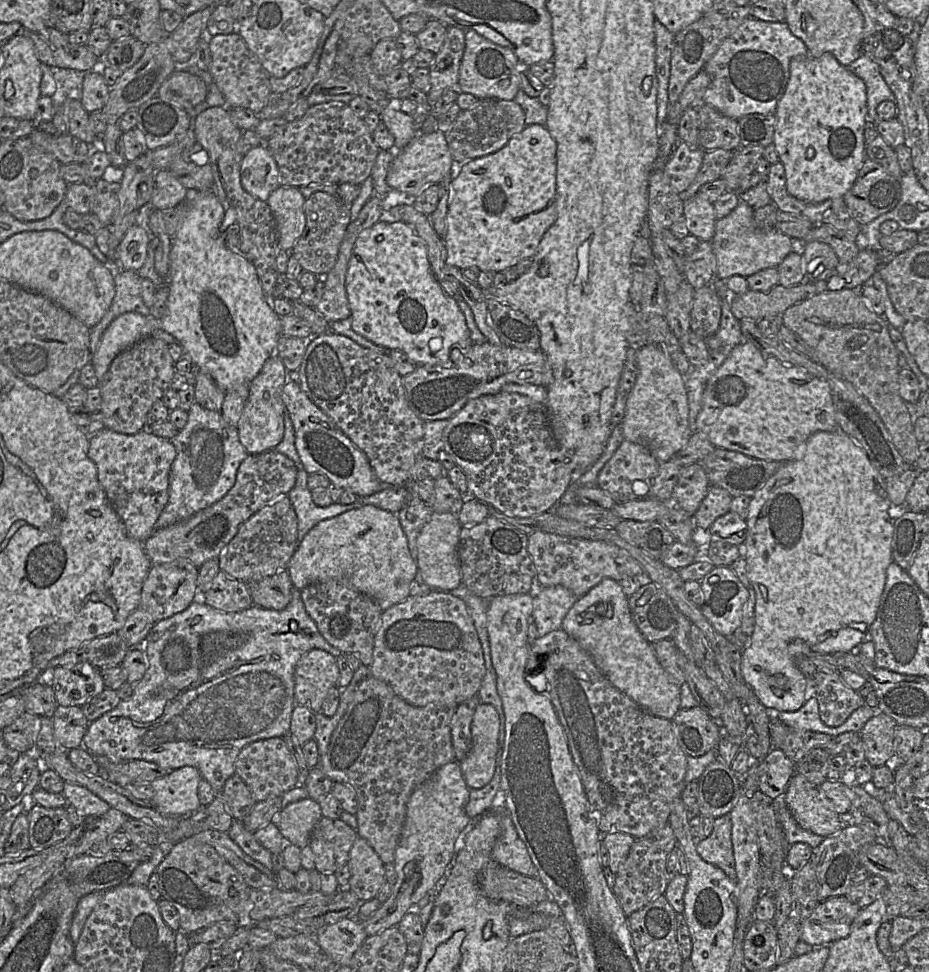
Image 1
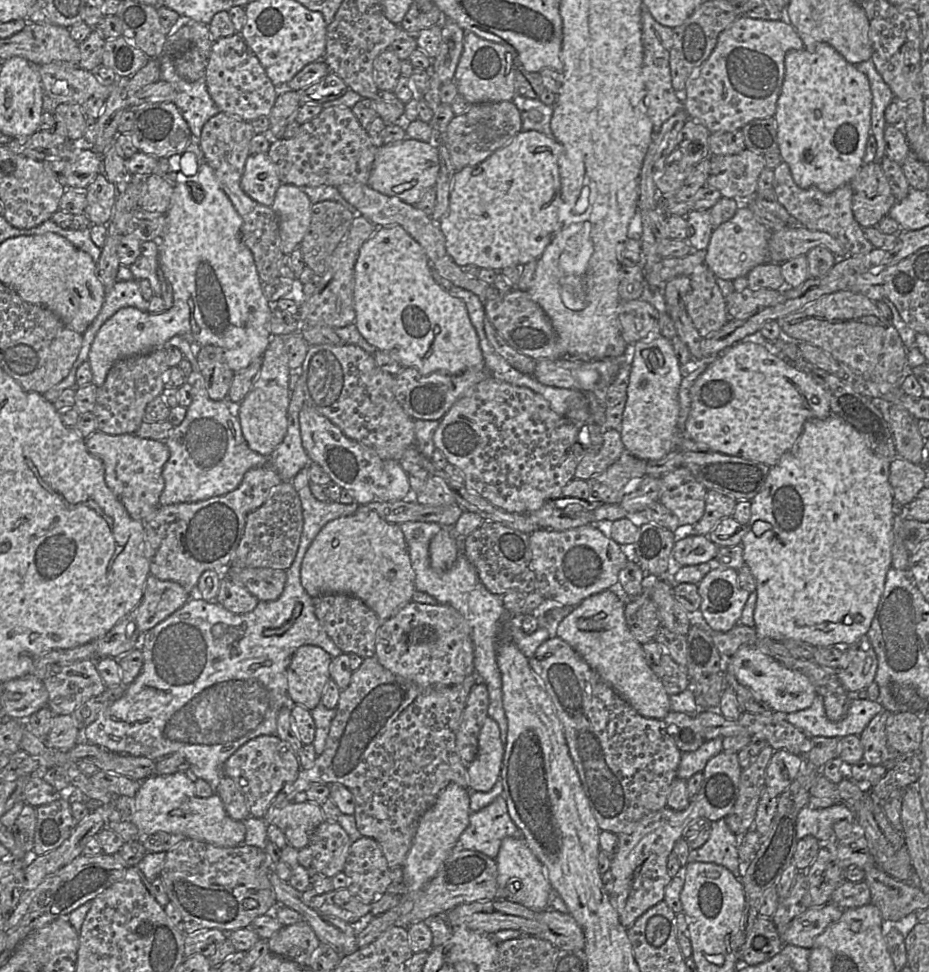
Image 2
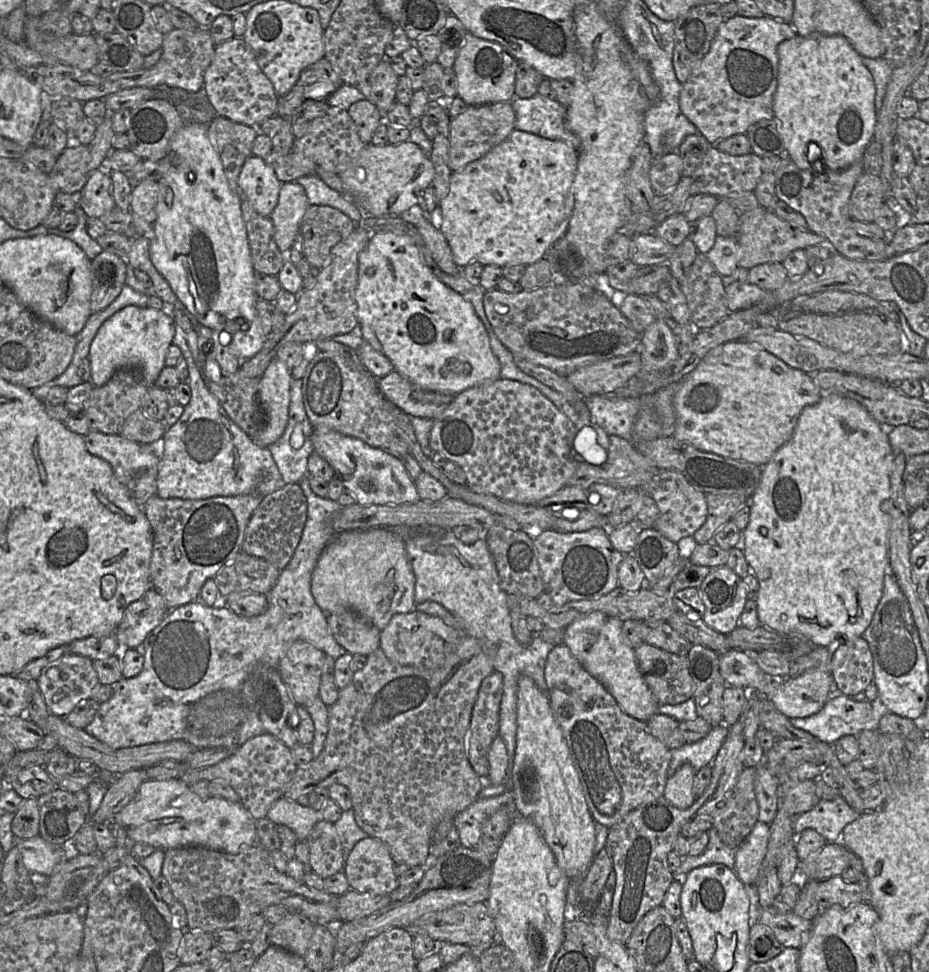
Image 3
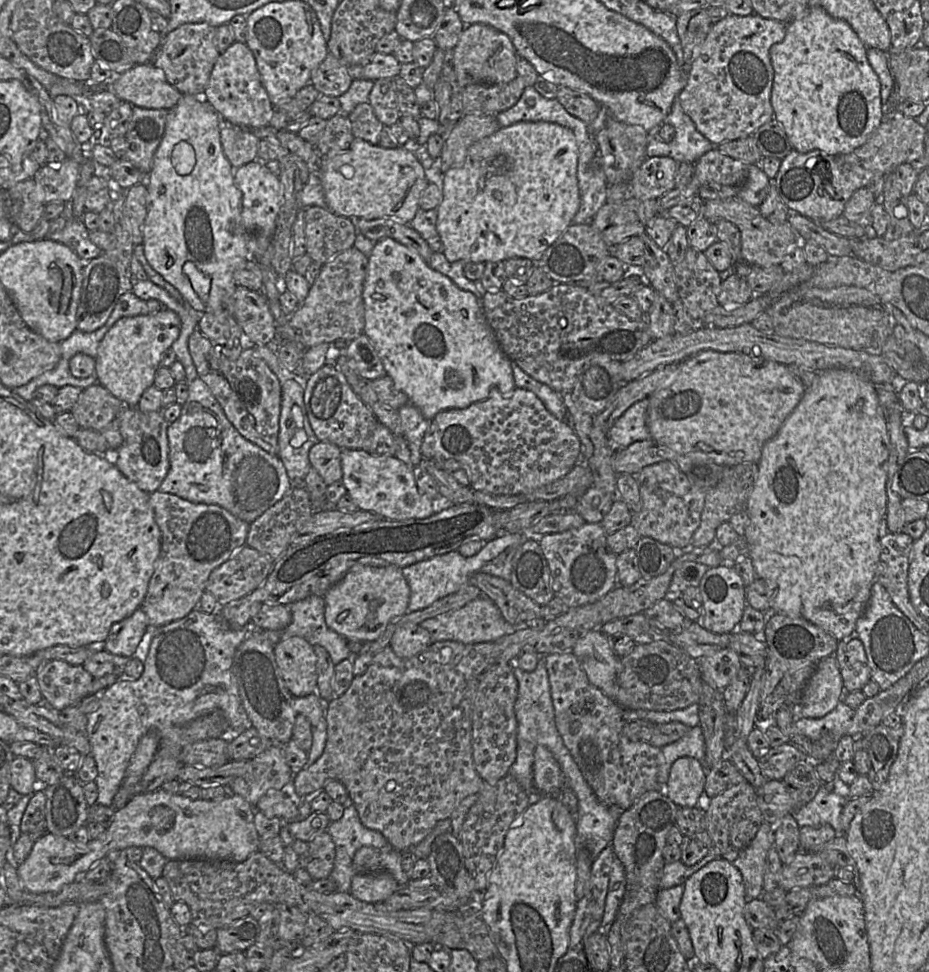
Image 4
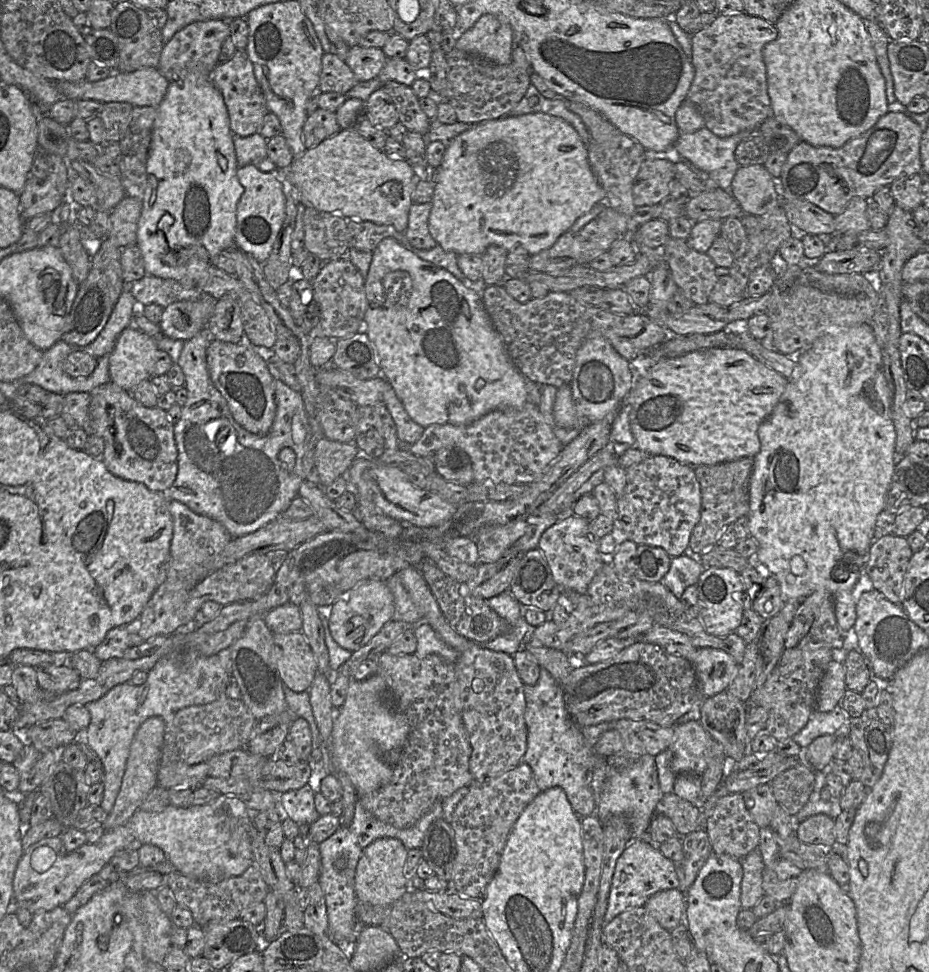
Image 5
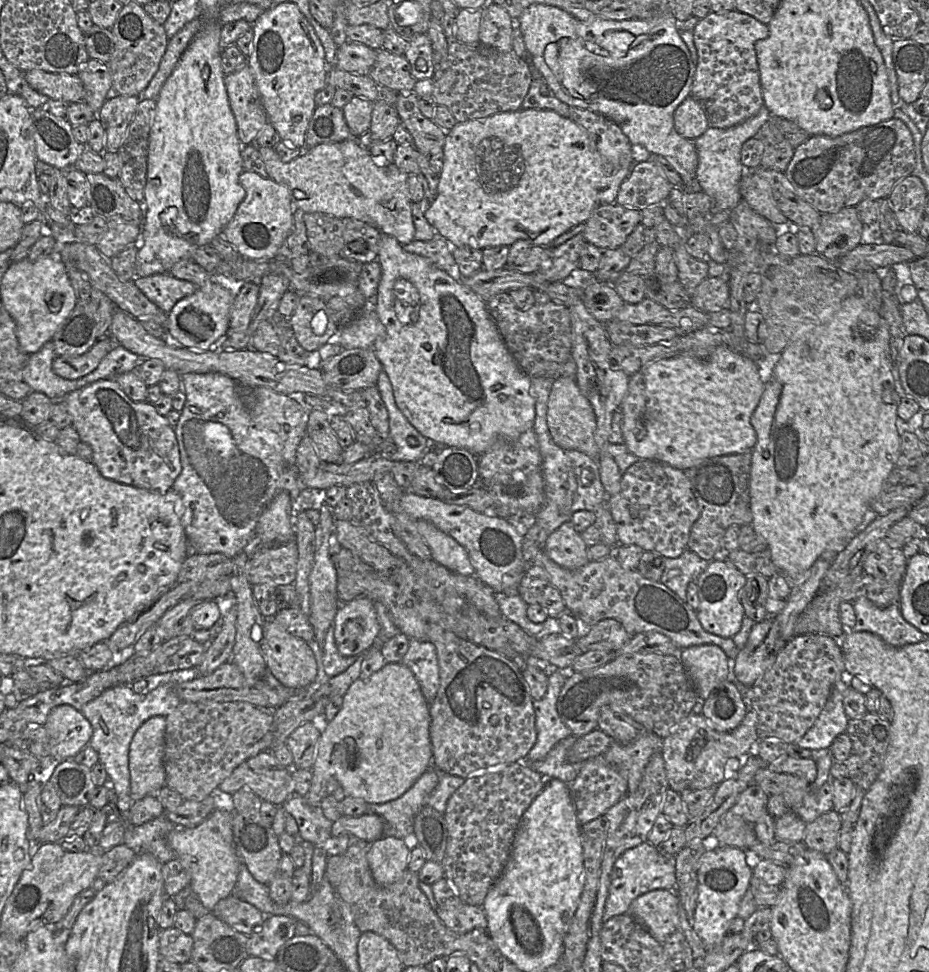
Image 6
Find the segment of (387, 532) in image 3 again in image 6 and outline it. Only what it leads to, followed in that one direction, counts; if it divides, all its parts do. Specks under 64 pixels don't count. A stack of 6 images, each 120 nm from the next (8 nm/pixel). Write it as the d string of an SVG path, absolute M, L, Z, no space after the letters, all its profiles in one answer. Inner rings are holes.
M357 597L342 603L333 625L335 643L343 656L365 653L379 639L380 624L375 602L367 597Z

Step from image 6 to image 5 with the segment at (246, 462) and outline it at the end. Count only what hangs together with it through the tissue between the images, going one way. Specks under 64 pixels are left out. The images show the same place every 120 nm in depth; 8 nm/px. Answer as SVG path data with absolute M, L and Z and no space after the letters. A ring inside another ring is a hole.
M205 327L200 333L196 336L184 342L183 348L181 350L181 354L176 362L181 368L184 377L185 377L185 388L187 390L187 399L184 406L181 409L181 416L179 420L173 425L173 434L177 446L177 475L175 477L174 482L170 487L162 491L164 496L168 500L176 500L184 505L186 505L190 510L194 513L209 517L224 526L227 532L230 534L232 538L237 538L244 536L246 534L252 533L261 527L265 526L269 522L276 520L280 517L280 515L290 506L292 500L299 495L299 488L304 479L304 471L302 460L307 450L314 449L314 445L316 441L314 440L311 426L308 421L308 417L305 411L304 403L302 400L301 391L296 392L289 388L284 382L278 379L274 379L274 390L275 390L275 402L276 402L276 413L273 424L269 430L269 432L265 435L256 435L247 430L245 430L242 426L240 426L233 418L231 412L229 411L228 404L225 398L221 395L221 393L214 386L213 382L210 379L207 361L206 361L206 350L209 346L210 341L215 340L211 337L208 329ZM283 448L290 448L295 453L295 467L292 472L285 471L278 460L278 454Z

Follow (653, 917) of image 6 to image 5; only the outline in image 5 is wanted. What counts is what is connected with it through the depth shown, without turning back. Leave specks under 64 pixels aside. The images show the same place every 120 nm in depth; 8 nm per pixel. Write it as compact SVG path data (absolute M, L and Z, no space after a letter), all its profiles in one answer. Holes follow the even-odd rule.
M668 889L649 897L644 907L661 927L671 932L682 921L686 894L679 889Z

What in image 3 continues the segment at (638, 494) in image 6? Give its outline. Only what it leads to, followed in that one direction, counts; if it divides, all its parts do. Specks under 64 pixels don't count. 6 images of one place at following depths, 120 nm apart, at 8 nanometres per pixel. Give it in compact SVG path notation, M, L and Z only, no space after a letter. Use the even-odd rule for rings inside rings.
M661 469L644 486L644 491L659 509L659 516L653 528L672 542L677 543L683 537L693 536L706 521L708 510L705 494L690 484L678 471Z

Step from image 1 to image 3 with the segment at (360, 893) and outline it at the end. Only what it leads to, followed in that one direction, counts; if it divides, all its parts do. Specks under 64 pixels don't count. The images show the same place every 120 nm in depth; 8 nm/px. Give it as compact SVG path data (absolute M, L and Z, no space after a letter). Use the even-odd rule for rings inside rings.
M368 836L353 847L342 871L350 890L389 895L399 887L394 865L387 844Z

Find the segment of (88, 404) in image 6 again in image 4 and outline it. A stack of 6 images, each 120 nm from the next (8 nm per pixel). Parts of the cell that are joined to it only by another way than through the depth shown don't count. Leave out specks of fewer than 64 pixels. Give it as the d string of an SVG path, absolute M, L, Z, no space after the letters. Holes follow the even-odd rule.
M125 406L117 415L122 444L112 451L112 459L118 470L140 490L149 494L158 487L167 475L170 467L169 444L167 438L168 423L162 412L145 413L138 407Z

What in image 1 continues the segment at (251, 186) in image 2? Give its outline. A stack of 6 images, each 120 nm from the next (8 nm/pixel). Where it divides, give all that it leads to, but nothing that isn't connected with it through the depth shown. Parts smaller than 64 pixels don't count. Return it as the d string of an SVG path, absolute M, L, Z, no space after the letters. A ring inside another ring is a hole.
M265 144L252 148L243 156L240 178L247 193L265 202L280 186L278 166Z

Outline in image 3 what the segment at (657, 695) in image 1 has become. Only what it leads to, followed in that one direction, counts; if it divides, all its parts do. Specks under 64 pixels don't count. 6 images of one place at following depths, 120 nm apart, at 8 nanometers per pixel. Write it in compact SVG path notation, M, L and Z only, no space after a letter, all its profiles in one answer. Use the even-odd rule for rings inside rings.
M599 611L593 612L565 628L563 644L583 668L614 697L623 712L636 720L646 722L657 714L659 705L639 671L634 649L623 639L622 624L616 617Z

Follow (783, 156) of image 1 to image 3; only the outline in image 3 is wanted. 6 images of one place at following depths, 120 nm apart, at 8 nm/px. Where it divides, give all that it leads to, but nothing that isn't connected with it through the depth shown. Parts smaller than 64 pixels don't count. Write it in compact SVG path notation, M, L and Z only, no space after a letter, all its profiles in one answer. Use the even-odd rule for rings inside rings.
M818 32L805 37L796 34L793 38L781 42L777 47L777 53L779 68L773 96L773 112L788 156L798 168L811 168L812 164L807 159L807 149L809 143L816 143L821 149L821 160L827 169L842 170L861 161L866 147L874 138L877 121L874 103L876 87L861 55L844 36L829 36Z

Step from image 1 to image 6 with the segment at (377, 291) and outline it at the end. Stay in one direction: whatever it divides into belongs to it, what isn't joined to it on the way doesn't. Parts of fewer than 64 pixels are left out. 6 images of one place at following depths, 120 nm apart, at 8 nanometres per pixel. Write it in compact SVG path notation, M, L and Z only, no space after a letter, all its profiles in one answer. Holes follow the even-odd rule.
M382 233L377 261L381 267L381 279L378 285L375 312L385 326L385 336L377 338L372 350L387 374L397 407L407 420L429 441L430 447L435 445L463 448L477 457L486 452L500 437L516 440L524 432L533 429L535 423L535 398L532 391L531 377L517 364L508 350L486 302L470 288L458 283L445 271L435 267L428 258L405 251L402 245L392 236Z

